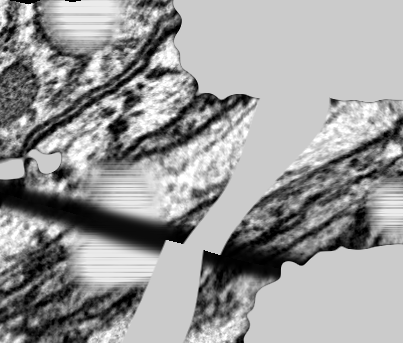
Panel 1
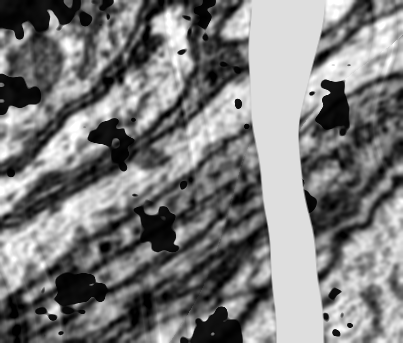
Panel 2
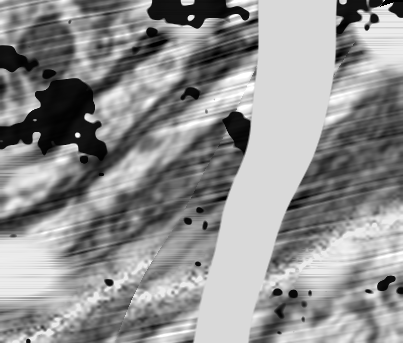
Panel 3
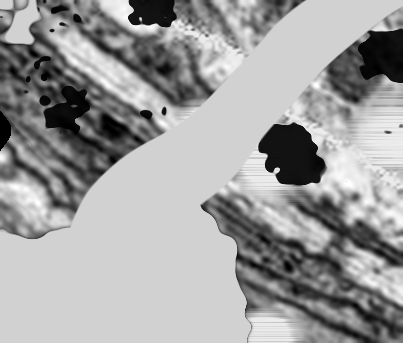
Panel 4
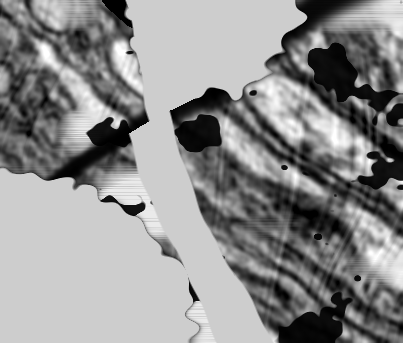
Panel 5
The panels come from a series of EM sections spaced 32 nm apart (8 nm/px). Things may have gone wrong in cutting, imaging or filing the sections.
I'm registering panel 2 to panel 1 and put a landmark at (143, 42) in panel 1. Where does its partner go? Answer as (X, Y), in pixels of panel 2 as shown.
(138, 4)

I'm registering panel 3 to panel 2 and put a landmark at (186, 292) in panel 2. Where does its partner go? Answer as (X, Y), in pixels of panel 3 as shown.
(143, 318)

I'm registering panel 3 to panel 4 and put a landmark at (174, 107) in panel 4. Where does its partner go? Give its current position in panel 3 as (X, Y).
(197, 106)

